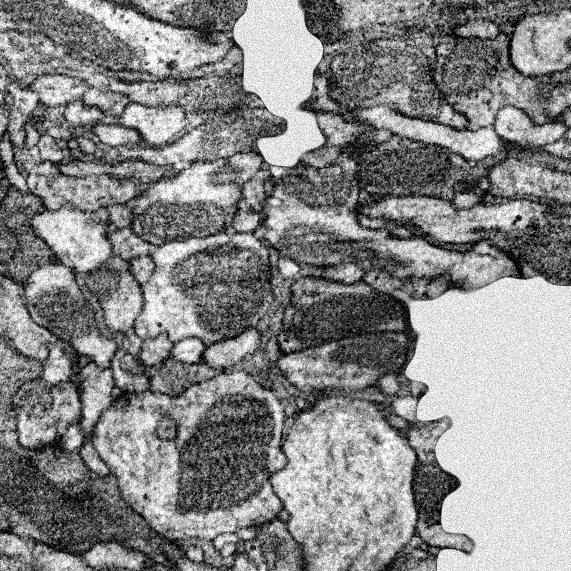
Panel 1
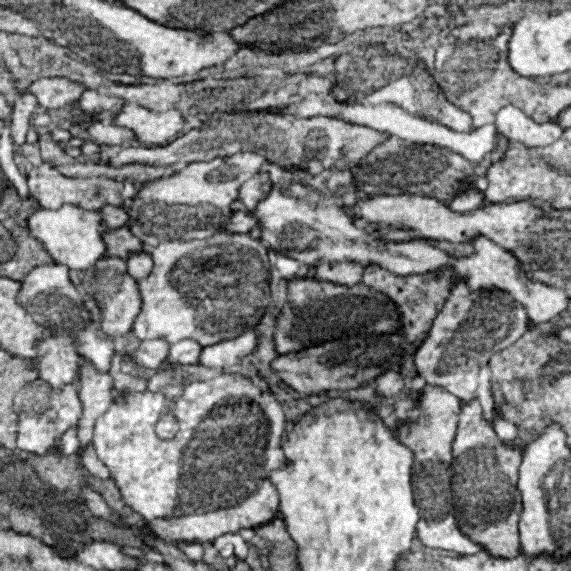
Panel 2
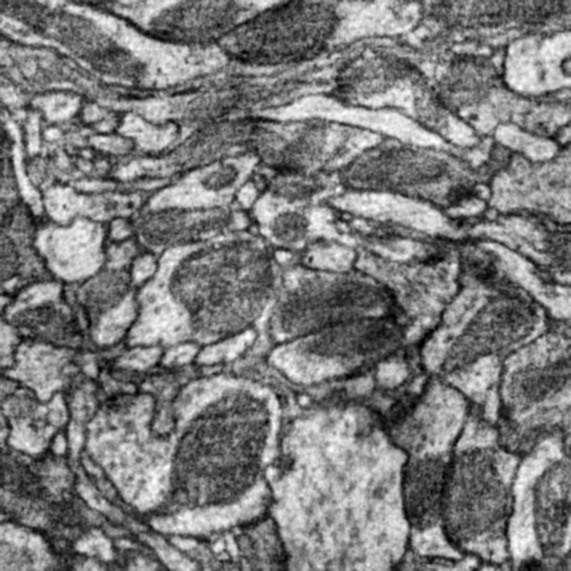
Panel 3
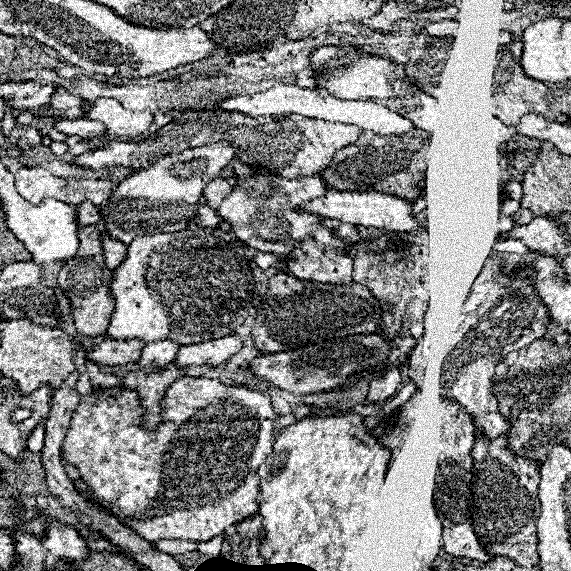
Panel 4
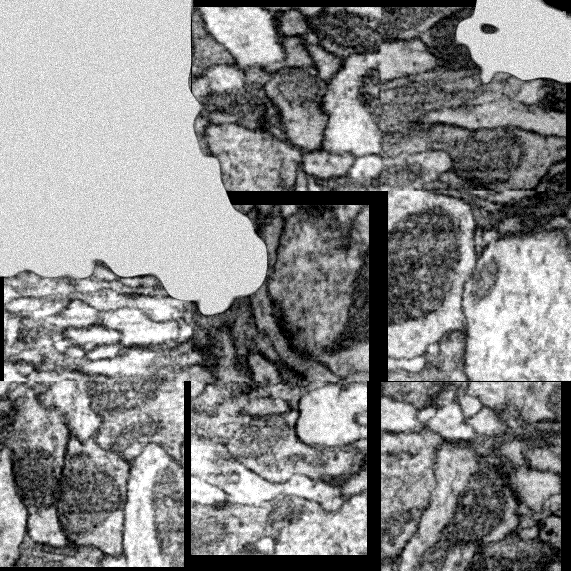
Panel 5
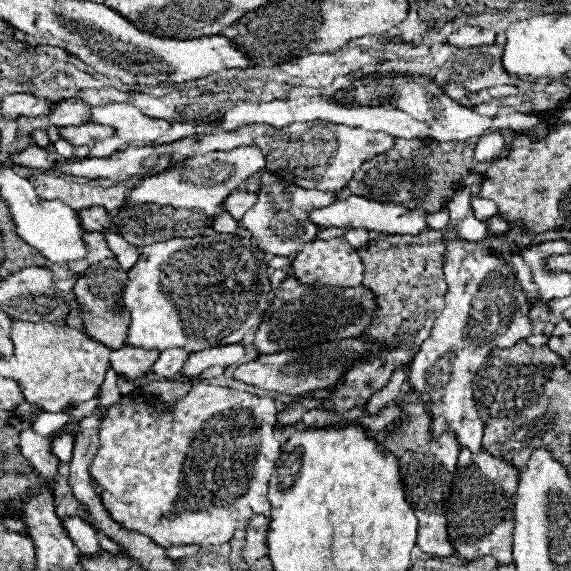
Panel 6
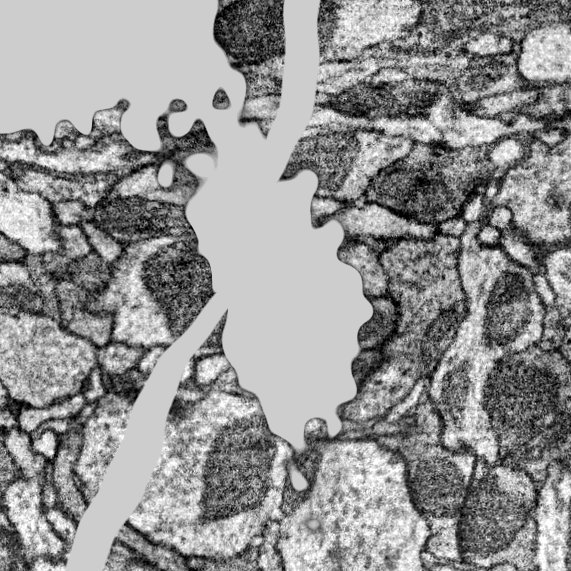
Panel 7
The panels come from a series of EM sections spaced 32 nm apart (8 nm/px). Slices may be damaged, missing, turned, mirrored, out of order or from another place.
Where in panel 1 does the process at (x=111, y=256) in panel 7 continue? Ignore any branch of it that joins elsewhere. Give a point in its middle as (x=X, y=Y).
(x=143, y=267)

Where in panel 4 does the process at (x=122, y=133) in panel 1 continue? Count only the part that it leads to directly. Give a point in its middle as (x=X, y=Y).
(x=86, y=130)

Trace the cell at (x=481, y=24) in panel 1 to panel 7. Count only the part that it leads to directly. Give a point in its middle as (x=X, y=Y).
(x=487, y=43)

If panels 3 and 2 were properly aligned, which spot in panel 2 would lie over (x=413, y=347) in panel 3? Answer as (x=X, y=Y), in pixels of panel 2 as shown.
(x=407, y=358)

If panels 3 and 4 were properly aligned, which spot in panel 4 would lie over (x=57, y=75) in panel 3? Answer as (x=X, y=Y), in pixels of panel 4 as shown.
(x=35, y=62)

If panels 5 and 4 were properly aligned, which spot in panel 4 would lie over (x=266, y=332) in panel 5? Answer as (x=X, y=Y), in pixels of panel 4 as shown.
(x=59, y=496)

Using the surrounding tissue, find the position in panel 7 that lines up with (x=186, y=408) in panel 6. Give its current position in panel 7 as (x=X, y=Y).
(x=203, y=414)

